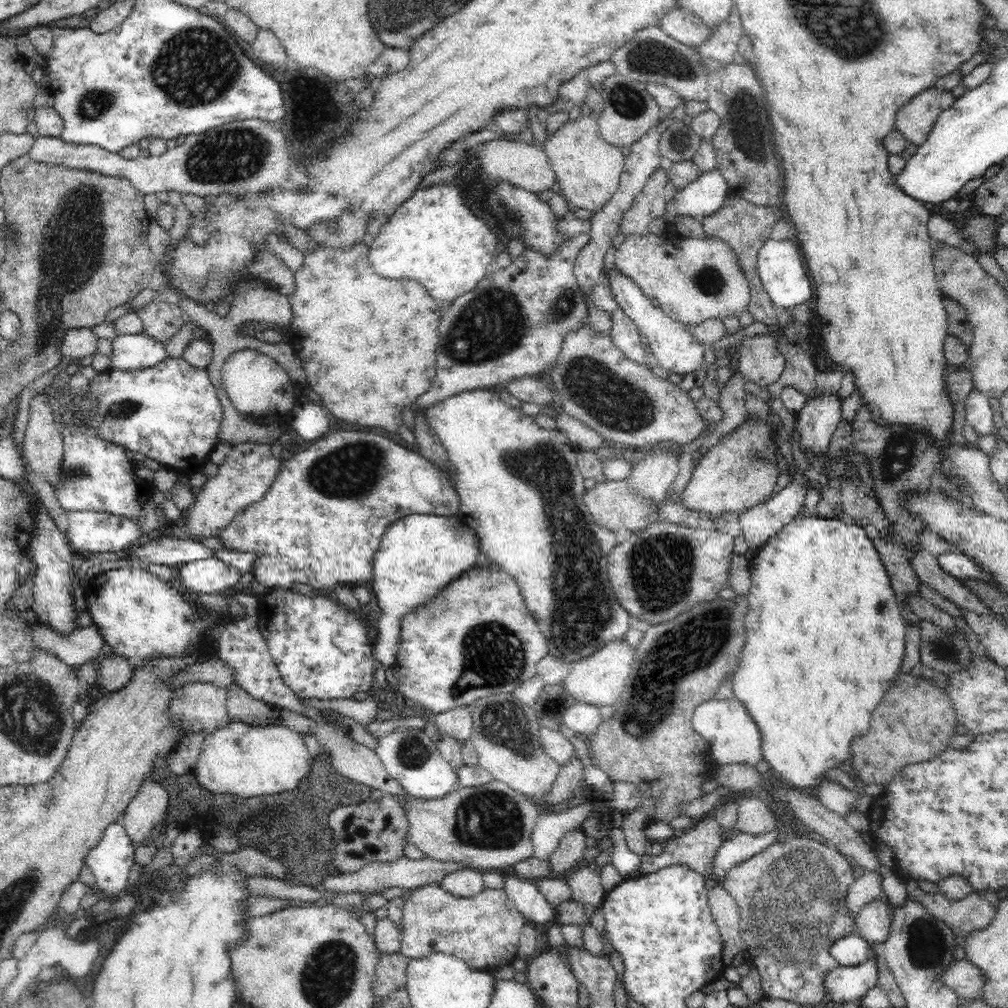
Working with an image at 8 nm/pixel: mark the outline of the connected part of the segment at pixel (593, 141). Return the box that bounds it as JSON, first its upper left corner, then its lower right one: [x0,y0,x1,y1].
[544,115,625,212]

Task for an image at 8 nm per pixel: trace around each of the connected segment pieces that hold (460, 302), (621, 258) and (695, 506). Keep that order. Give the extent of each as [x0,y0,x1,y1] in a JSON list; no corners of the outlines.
[[412,235,588,411],[615,233,751,324],[678,417,776,521]]

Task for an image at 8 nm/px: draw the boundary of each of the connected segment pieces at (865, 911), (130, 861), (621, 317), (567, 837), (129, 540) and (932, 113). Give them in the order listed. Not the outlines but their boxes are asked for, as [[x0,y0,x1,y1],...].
[[856,899,891,943],[86,822,134,898],[610,308,649,366],[550,826,587,878],[67,512,145,552],[894,88,956,146]]

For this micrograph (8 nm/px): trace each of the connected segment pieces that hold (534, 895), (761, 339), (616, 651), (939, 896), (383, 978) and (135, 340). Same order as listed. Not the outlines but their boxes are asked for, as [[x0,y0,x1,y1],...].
[[502,874,555,924],[726,336,784,386],[562,636,637,708],[907,880,997,938],[373,953,408,1002],[112,333,168,369]]

